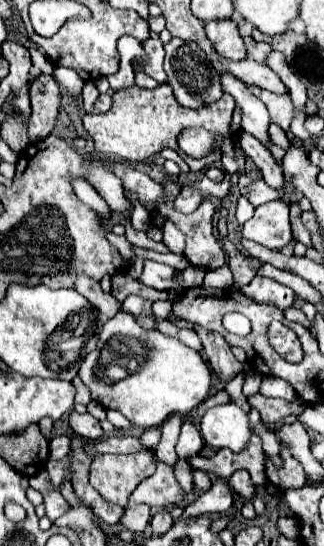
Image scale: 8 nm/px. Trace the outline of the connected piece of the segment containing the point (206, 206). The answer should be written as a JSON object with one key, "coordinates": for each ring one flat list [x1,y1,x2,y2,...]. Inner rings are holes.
{"coordinates":[[165,183,163,189,167,189,167,201,157,207,157,213,163,217,169,217,187,237,185,255,191,261,191,265,203,267,203,269,217,269,225,265,225,251,217,237,213,235,213,213,215,205,207,199,199,205,197,211,184,214,173,209,173,201,181,191,179,183]]}

